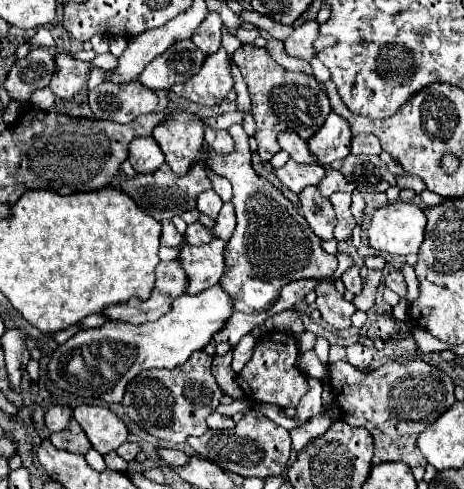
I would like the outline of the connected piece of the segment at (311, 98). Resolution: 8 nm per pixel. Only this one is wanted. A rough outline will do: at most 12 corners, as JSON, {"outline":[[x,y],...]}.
{"outline":[[267,48],[233,54],[251,96],[261,160],[279,132],[309,140],[331,108],[315,76]]}

